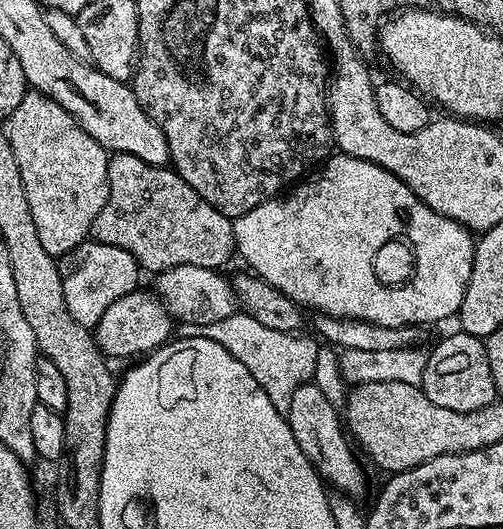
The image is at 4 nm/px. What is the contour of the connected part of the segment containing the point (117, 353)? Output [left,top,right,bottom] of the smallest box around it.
[93,289,173,359]

